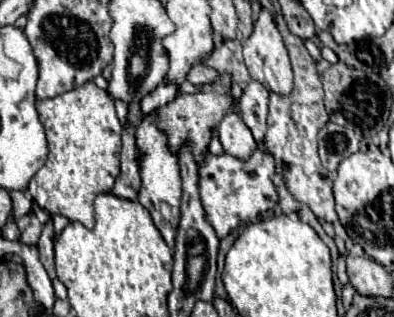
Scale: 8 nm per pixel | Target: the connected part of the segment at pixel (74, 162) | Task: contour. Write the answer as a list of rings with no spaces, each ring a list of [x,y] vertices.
[[[93,81],[85,83],[83,87],[77,87],[73,91],[67,91],[53,99],[43,99],[37,105],[39,119],[45,127],[47,143],[49,143],[49,157],[45,165],[37,171],[37,175],[29,183],[29,193],[37,201],[41,209],[45,209],[51,215],[63,215],[69,221],[79,221],[83,227],[91,229],[95,225],[93,219],[93,201],[99,193],[111,193],[115,179],[119,175],[119,153],[121,153],[121,125],[115,113],[115,105],[105,95],[103,89],[99,89]]]

